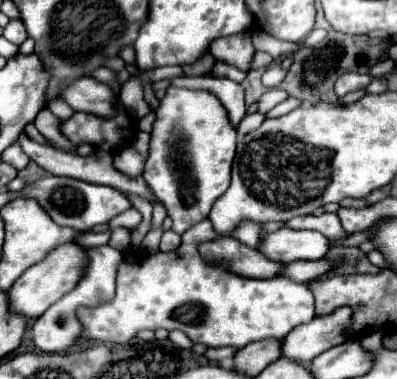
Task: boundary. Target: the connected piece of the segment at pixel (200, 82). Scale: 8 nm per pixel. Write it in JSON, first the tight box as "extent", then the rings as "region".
{"extent":[171,77,246,127],"region":[[[174,77],[171,85],[176,87],[188,87],[188,89],[208,89],[212,91],[222,105],[230,113],[230,121],[234,127],[238,127],[240,119],[246,115],[246,103],[244,103],[244,87],[230,79],[216,79],[216,77]]]}

